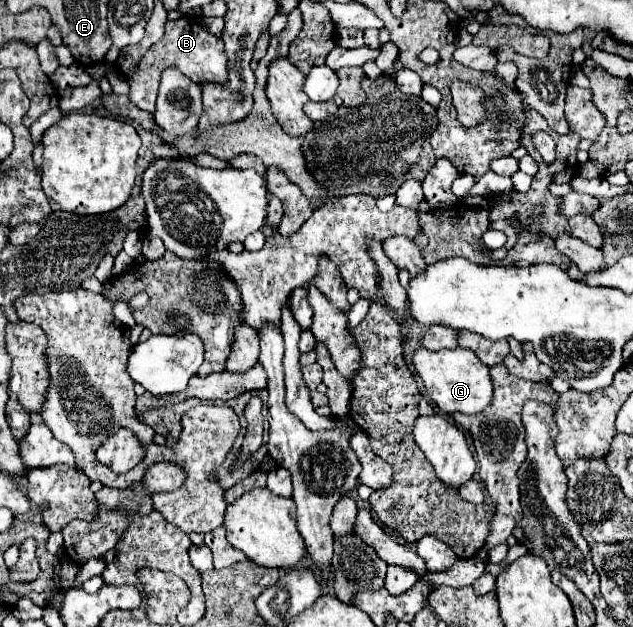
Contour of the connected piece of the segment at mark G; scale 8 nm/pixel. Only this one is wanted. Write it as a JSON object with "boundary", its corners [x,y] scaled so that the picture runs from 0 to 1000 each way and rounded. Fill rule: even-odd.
{"boundary":[[[665,553],[652,566],[652,582],[675,620],[678,636],[709,662],[716,659],[757,662],[766,649],[779,643],[779,608],[773,598],[773,585],[766,585],[747,560],[722,553],[684,563]]]}

